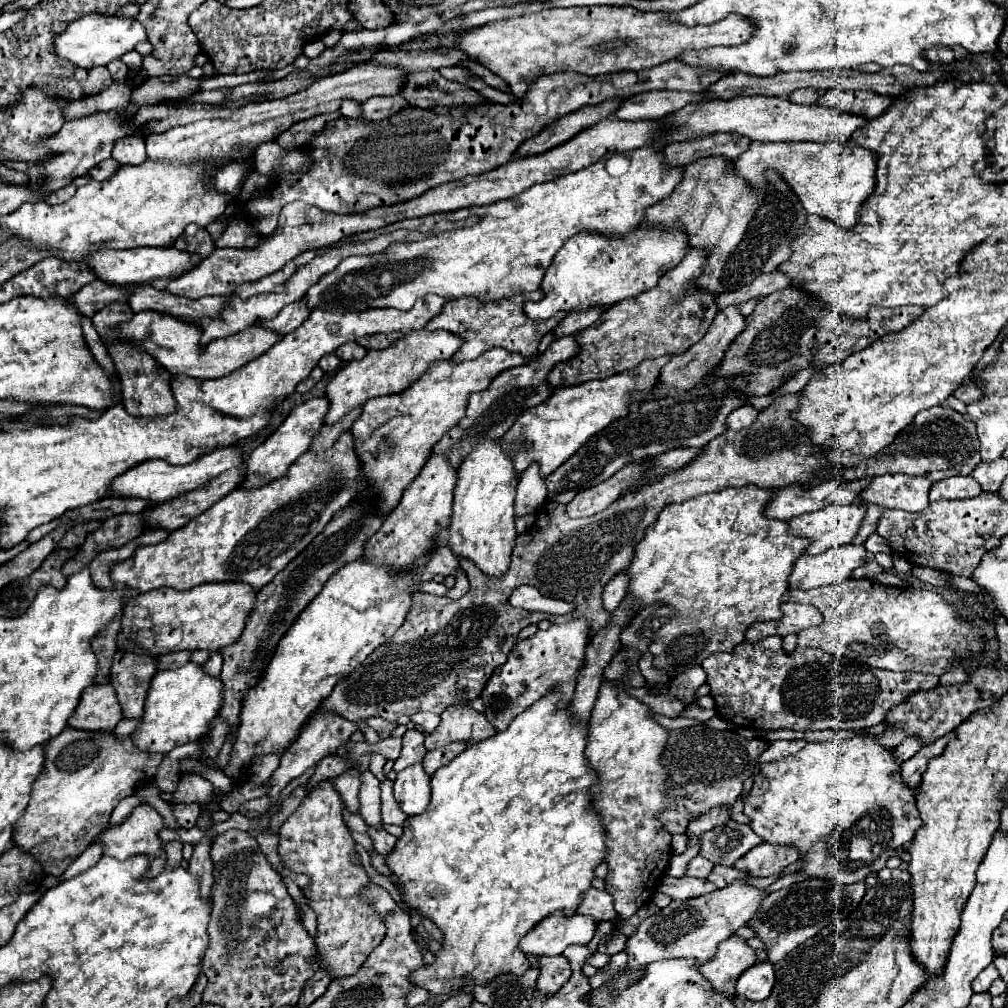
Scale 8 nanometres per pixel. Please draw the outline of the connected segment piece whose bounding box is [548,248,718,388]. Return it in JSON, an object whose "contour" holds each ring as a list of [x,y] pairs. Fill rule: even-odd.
{"contour":[[[692,248],[676,268],[658,280],[656,288],[606,308],[590,328],[578,332],[576,344],[580,352],[556,364],[548,374],[548,384],[562,388],[594,378],[608,378],[632,370],[648,358],[684,354],[692,344],[702,340],[718,314],[716,296],[706,296],[706,292],[692,288],[692,278],[702,274],[702,260],[706,260],[706,254]]]}

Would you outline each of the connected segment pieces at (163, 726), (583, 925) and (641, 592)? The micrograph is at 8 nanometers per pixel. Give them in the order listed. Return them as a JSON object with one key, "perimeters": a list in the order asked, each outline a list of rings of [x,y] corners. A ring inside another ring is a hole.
{"perimeters":[[[[188,662],[178,670],[156,672],[144,702],[144,716],[138,728],[130,734],[132,744],[142,752],[168,754],[172,748],[196,742],[206,732],[222,706],[222,684],[208,676],[198,664]]],[[[560,914],[548,916],[532,932],[528,932],[518,948],[528,956],[558,956],[570,944],[586,946],[596,932],[596,922],[586,916],[564,918]]],[[[742,486],[742,488],[724,488],[720,490],[718,494],[702,494],[702,496],[696,496],[688,502],[682,502],[682,504],[668,504],[658,520],[646,528],[646,534],[644,538],[640,540],[640,544],[634,548],[634,558],[632,558],[632,564],[628,566],[628,578],[630,578],[630,584],[628,584],[628,594],[632,596],[632,616],[636,616],[642,608],[646,606],[652,606],[652,604],[662,604],[662,606],[670,606],[674,608],[676,614],[672,614],[670,622],[662,624],[654,634],[652,634],[652,644],[648,646],[650,654],[652,654],[652,666],[654,668],[660,668],[660,670],[670,670],[670,672],[676,672],[676,674],[682,674],[684,670],[690,670],[694,666],[702,666],[702,662],[710,656],[710,654],[716,654],[716,652],[732,652],[736,644],[744,642],[744,634],[746,630],[756,624],[756,622],[766,622],[766,620],[780,620],[782,618],[782,612],[780,612],[780,604],[782,604],[782,596],[784,592],[788,590],[788,576],[792,572],[792,564],[794,560],[808,548],[808,538],[794,538],[788,534],[788,524],[786,522],[780,522],[780,520],[770,520],[770,518],[764,518],[762,512],[766,508],[766,504],[770,502],[770,496],[772,492],[770,490],[762,490],[758,486]]]]}

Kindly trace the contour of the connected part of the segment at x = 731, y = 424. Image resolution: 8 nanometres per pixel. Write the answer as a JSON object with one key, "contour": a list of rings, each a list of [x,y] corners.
{"contour":[[[742,406],[738,410],[734,410],[730,416],[728,416],[728,422],[726,422],[726,428],[730,430],[742,430],[742,428],[748,428],[758,416],[758,410],[752,408],[752,406]]]}

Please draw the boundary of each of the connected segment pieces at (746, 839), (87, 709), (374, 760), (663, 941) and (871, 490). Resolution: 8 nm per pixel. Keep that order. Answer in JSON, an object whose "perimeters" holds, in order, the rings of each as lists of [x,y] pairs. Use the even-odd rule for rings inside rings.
{"perimeters":[[[[728,820],[724,826],[712,828],[700,838],[700,856],[712,864],[732,866],[754,846],[762,844],[762,838],[752,832],[750,826]]],[[[110,684],[90,686],[84,690],[78,708],[70,716],[68,726],[76,730],[112,730],[122,720],[116,692]]],[[[373,754],[370,761],[369,769],[377,777],[377,779],[380,780],[380,783],[386,779],[386,776],[383,772],[383,766],[386,761],[386,758],[380,754]]],[[[736,880],[734,884],[714,890],[712,894],[684,902],[670,902],[670,906],[662,908],[658,914],[646,918],[638,926],[634,936],[628,938],[624,948],[624,952],[628,954],[628,966],[626,972],[614,980],[612,988],[624,990],[646,974],[646,964],[664,958],[690,958],[696,966],[702,966],[716,954],[716,948],[722,940],[730,938],[736,928],[748,924],[764,896],[764,890],[748,886],[746,880]]],[[[886,474],[870,482],[860,498],[866,504],[878,504],[882,508],[898,508],[906,512],[922,512],[928,508],[928,490],[932,482],[916,476]]]]}

